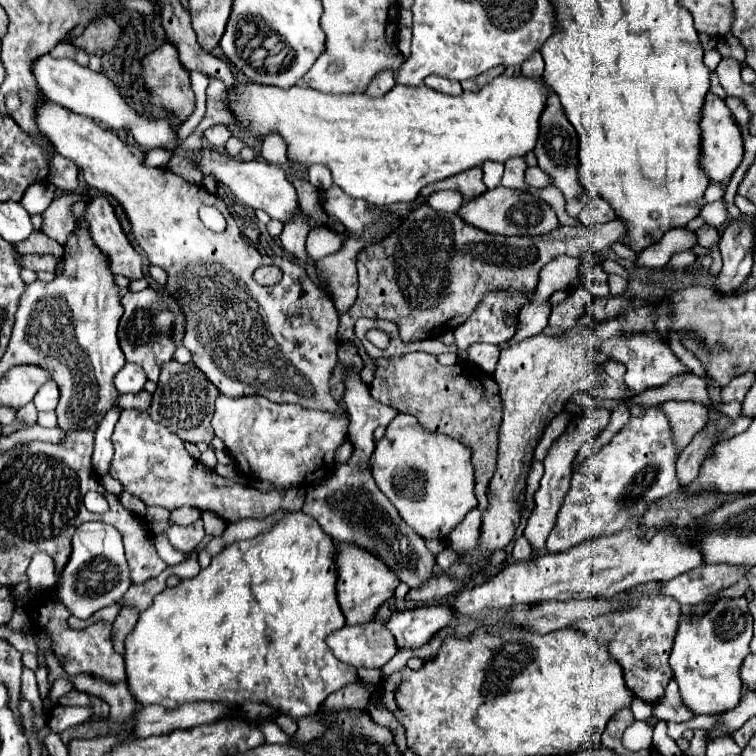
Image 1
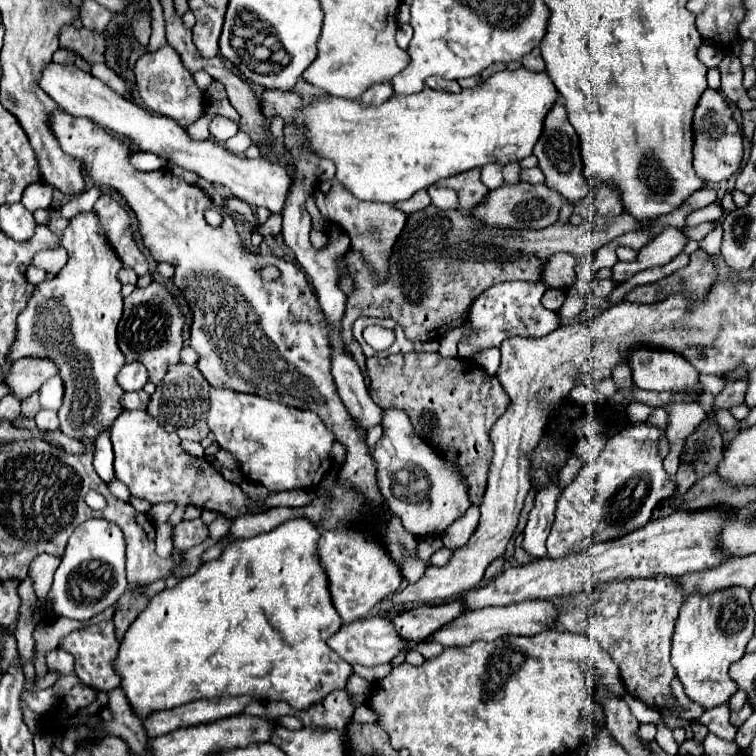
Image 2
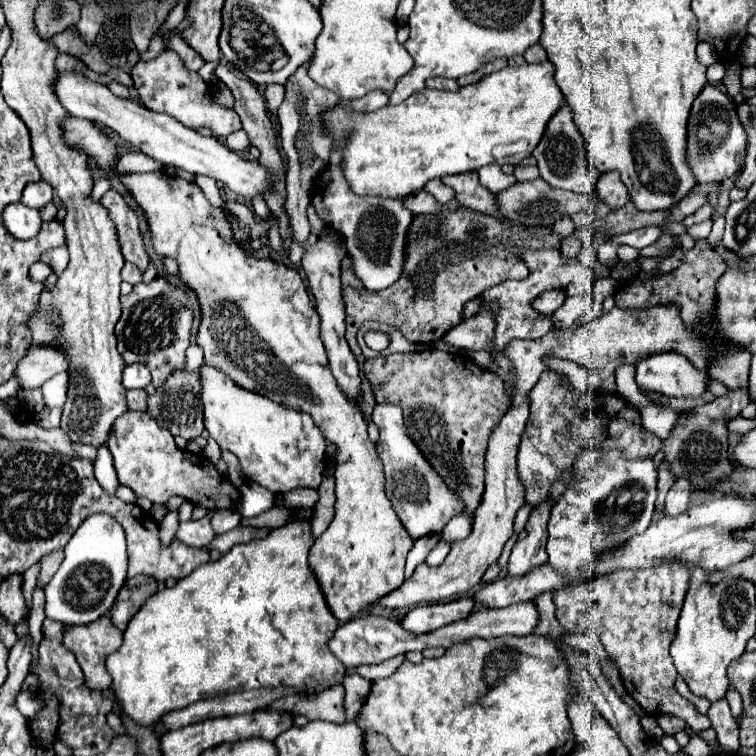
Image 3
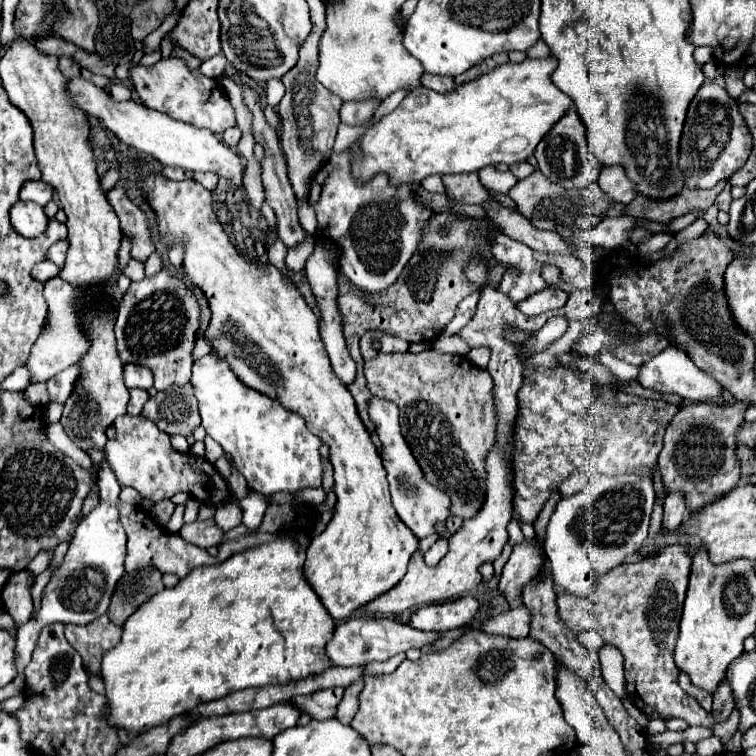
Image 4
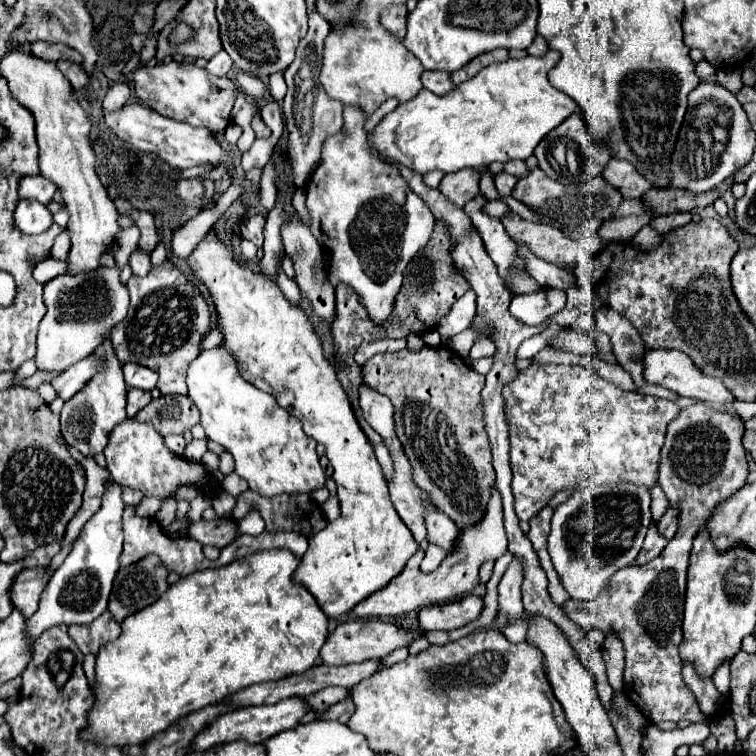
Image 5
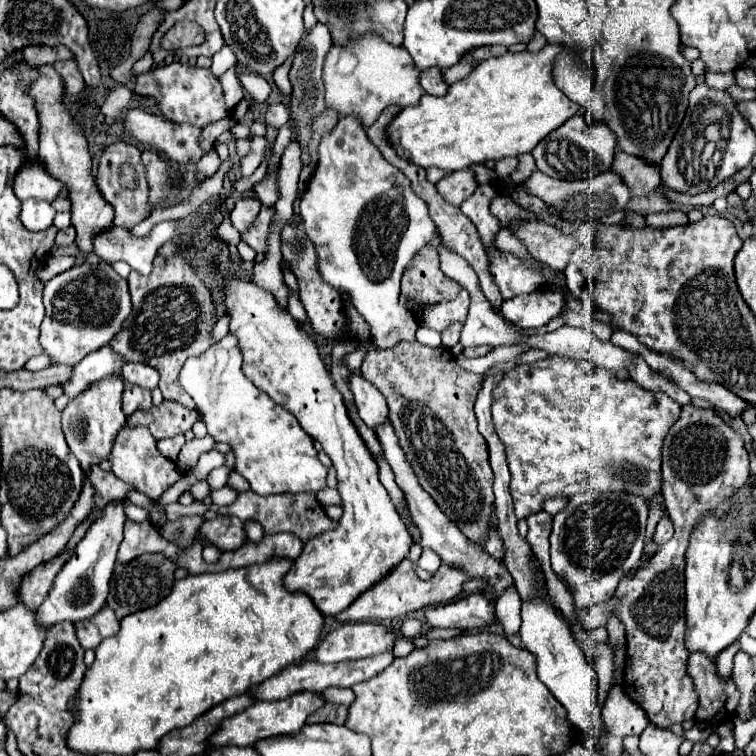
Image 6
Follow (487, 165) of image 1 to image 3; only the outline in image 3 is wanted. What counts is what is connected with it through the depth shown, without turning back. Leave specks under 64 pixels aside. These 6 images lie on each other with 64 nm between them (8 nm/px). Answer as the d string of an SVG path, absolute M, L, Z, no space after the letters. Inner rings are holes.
M498 164L484 166L478 170L478 174L480 174L480 182L484 182L486 188L494 194L500 194L500 190L504 190L516 182L516 178L512 174L504 174Z

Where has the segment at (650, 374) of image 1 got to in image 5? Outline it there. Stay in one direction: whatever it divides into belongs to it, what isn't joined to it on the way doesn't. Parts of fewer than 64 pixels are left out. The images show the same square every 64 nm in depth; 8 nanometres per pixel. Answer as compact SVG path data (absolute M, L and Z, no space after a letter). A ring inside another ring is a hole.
M648 349L644 356L644 374L646 374L648 382L670 388L670 390L678 392L680 396L698 398L698 400L718 404L718 406L736 402L732 392L728 392L728 388L724 388L724 384L720 380L712 380L710 376L702 376L702 372L694 368L692 360L688 360L682 352L676 352L676 350Z

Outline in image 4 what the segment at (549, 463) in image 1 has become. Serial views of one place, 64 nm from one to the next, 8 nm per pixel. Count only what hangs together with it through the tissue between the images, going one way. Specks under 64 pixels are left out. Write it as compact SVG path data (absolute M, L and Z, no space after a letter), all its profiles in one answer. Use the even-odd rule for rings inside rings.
M526 540L524 544L514 546L512 556L506 562L498 582L498 590L506 600L508 608L522 608L520 586L528 584L528 580L532 580L536 572L542 570L542 564L542 552L536 540Z

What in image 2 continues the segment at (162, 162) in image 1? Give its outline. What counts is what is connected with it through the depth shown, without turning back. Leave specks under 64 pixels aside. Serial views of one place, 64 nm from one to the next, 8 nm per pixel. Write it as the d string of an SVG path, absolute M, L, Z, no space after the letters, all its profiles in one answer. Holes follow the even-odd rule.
M138 150L130 156L130 164L140 172L152 172L152 170L164 170L166 168L166 160L160 160L160 158L156 158L156 154L142 152L142 150Z

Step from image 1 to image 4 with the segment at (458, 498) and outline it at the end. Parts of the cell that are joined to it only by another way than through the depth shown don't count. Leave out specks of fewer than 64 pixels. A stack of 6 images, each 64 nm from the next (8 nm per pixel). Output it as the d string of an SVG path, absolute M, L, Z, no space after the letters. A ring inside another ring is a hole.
M370 398L368 400L368 414L370 420L376 424L376 432L380 436L380 442L384 446L382 458L384 458L384 468L388 472L388 482L390 482L390 494L392 494L392 504L400 516L400 520L414 532L418 540L430 536L434 532L436 522L444 522L448 518L448 496L432 484L428 484L420 472L420 466L416 464L406 440L400 434L400 422L398 422L398 406L390 400L382 398Z

